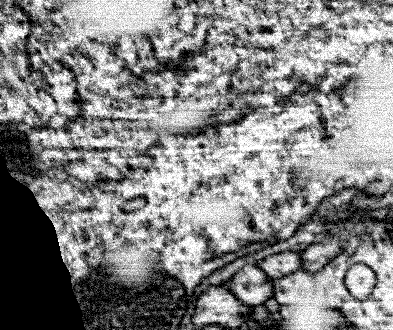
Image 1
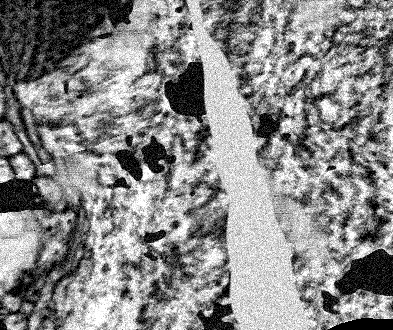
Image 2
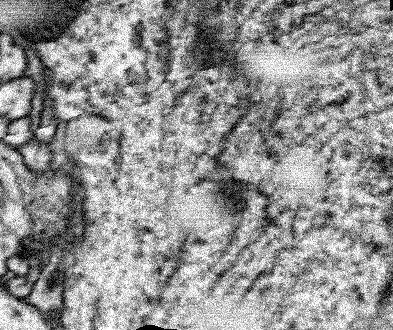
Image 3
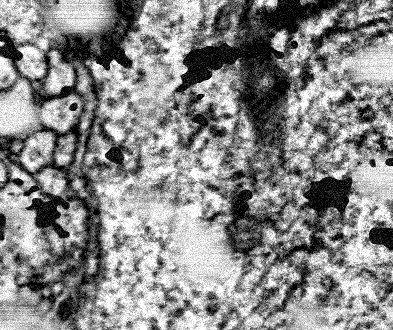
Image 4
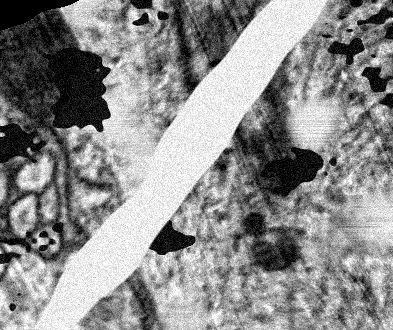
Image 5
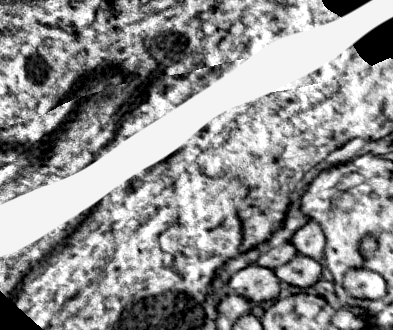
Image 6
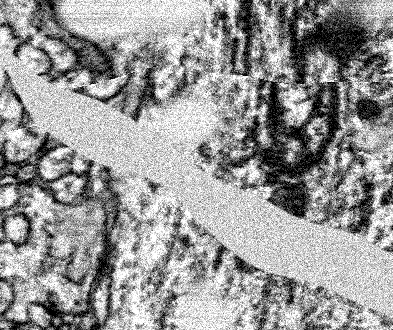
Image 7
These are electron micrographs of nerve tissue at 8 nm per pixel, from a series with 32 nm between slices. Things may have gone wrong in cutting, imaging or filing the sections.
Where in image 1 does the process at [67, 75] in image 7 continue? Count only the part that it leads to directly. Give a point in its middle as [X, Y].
[250, 285]

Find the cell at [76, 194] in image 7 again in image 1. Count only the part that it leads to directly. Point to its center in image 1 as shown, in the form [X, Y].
[315, 257]

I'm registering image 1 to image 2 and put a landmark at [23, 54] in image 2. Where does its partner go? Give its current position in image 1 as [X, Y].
[162, 303]

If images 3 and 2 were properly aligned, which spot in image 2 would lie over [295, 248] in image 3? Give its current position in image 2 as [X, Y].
[345, 256]

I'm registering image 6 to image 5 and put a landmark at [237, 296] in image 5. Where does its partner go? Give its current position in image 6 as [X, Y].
[223, 46]

